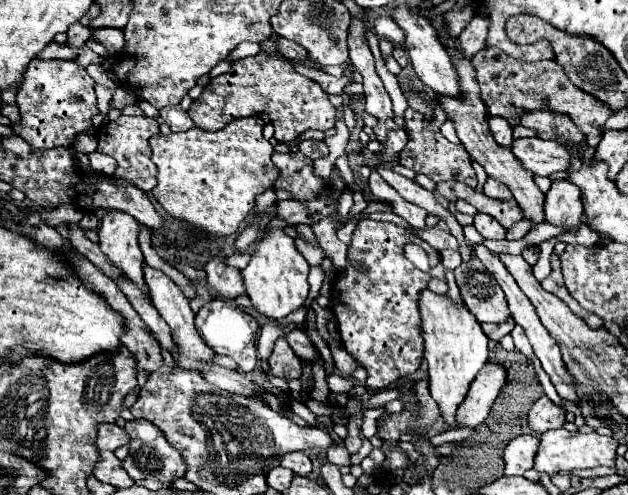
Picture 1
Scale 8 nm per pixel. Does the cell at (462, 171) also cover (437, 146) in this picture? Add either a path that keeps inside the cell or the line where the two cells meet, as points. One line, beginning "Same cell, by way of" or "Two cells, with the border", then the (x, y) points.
Same cell, by way of (450, 160)

